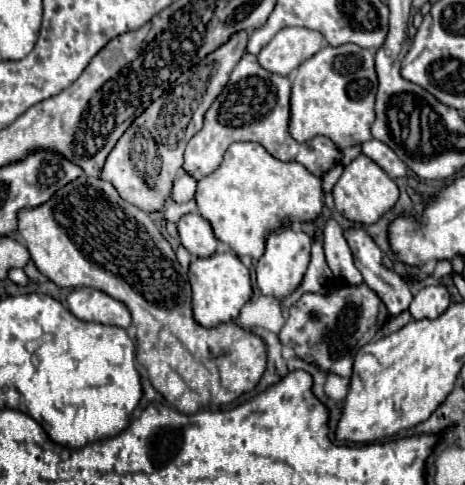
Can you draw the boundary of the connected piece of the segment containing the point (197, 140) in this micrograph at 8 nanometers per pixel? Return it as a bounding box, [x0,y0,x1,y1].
[184,54,342,180]

